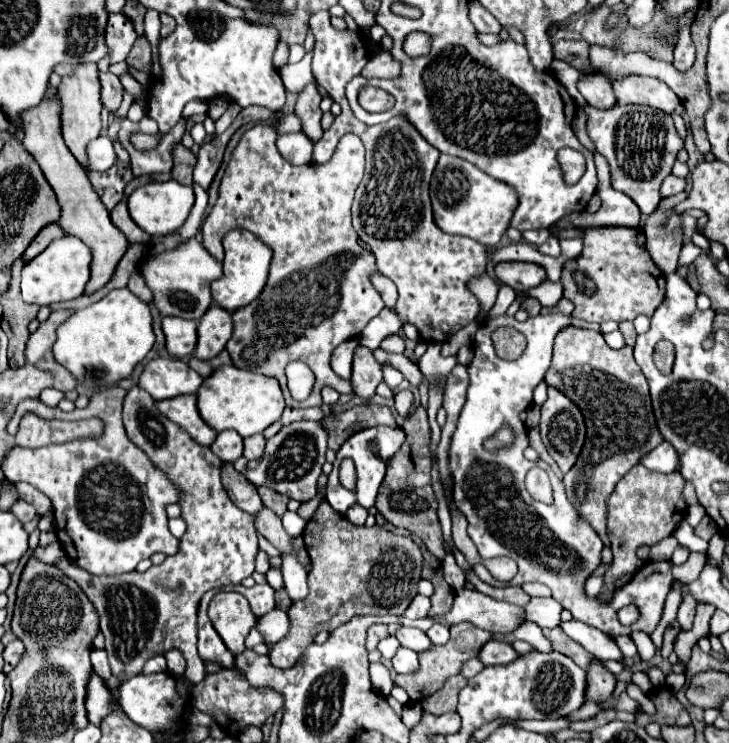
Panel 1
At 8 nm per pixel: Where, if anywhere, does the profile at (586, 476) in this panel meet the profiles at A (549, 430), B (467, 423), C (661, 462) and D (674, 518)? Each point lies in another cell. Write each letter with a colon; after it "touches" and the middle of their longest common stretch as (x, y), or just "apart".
A: touches (583, 418)
B: touches (581, 515)
C: touches (651, 450)
D: touches (607, 499)

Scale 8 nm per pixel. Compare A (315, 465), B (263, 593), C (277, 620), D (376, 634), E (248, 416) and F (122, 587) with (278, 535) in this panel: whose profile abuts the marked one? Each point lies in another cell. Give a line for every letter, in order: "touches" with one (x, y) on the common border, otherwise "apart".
A: apart
B: apart
C: apart
D: apart
E: apart
F: touches (254, 526)

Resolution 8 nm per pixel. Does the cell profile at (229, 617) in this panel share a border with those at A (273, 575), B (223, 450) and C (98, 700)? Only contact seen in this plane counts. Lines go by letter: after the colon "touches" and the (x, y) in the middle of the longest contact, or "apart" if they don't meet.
A: apart
B: apart
C: apart

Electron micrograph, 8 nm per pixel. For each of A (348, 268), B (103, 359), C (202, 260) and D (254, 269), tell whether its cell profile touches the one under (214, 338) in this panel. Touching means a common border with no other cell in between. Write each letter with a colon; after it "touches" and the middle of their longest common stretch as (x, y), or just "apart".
A: touches (231, 330)
B: apart
C: touches (203, 313)
D: touches (222, 307)

